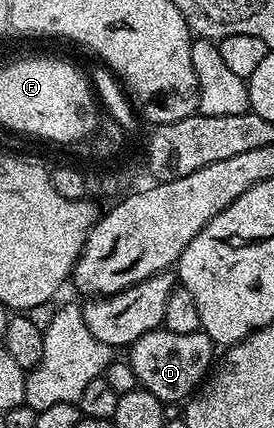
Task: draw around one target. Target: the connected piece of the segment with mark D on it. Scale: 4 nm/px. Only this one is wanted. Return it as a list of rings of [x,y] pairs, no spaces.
[[[160,326],[149,334],[141,334],[137,342],[129,345],[130,352],[129,363],[141,387],[162,400],[164,405],[171,406],[178,400],[186,401],[204,383],[216,359],[217,346],[202,330],[193,334],[173,334],[173,330]]]

